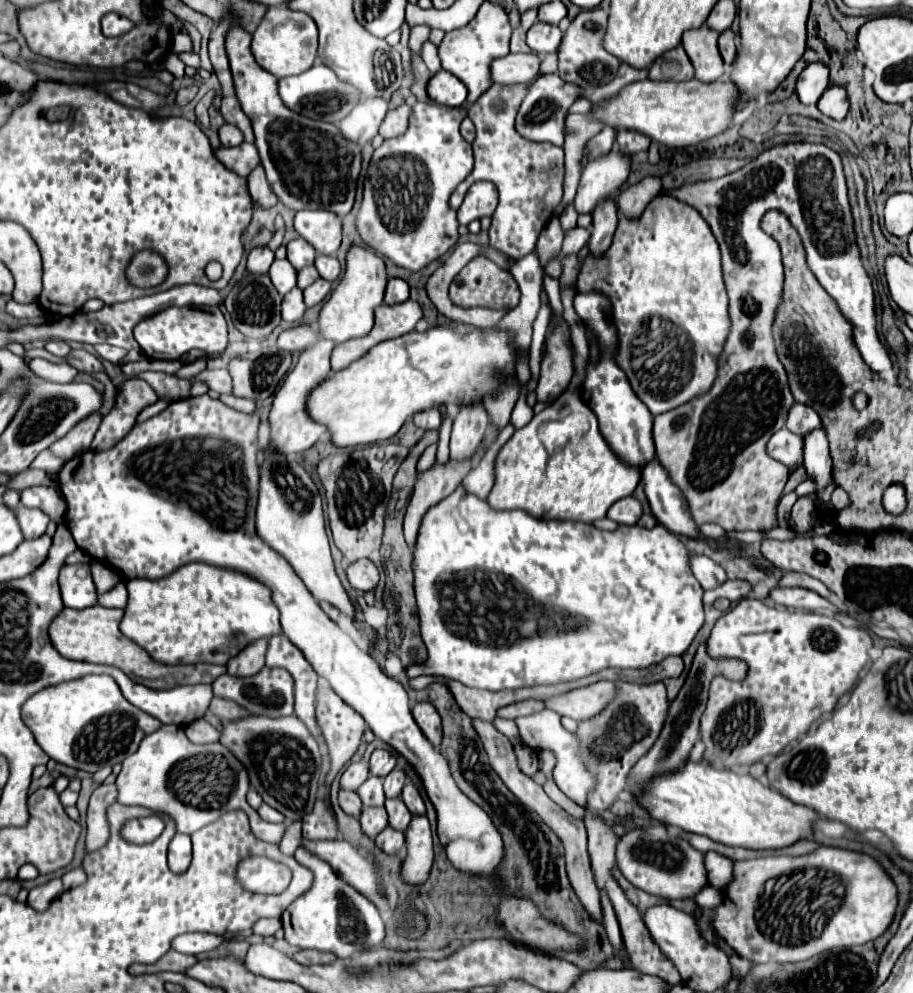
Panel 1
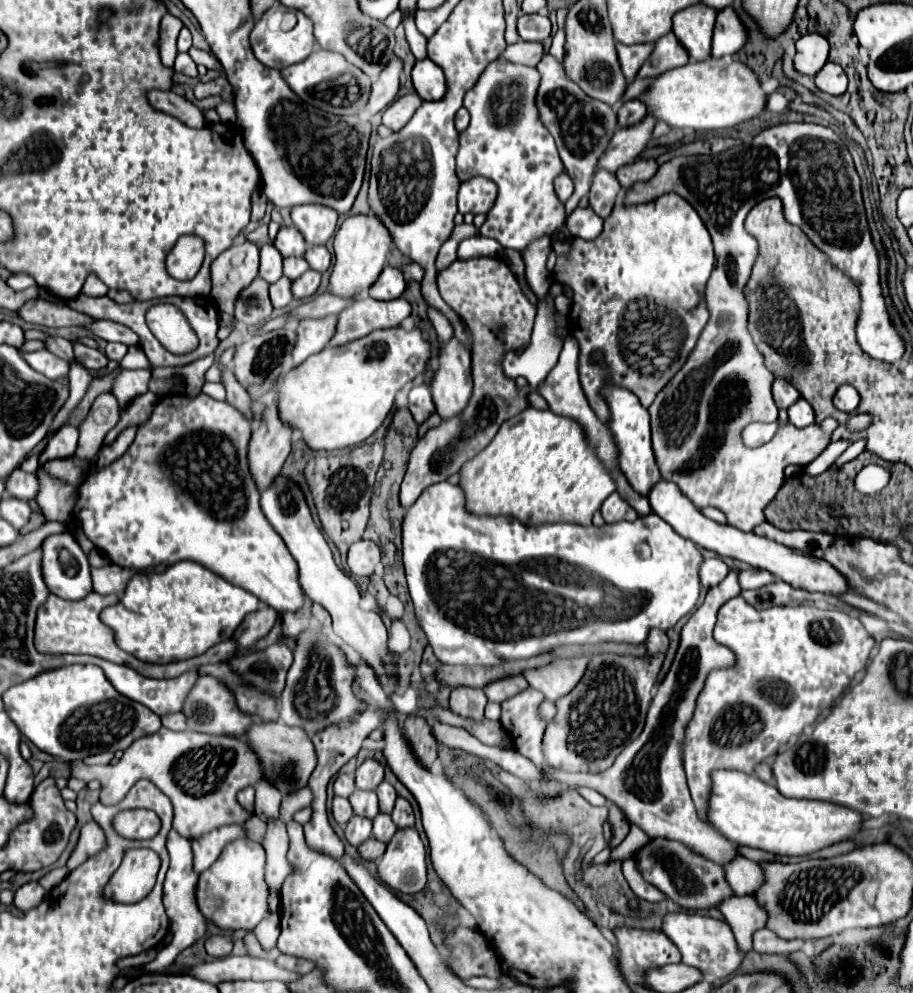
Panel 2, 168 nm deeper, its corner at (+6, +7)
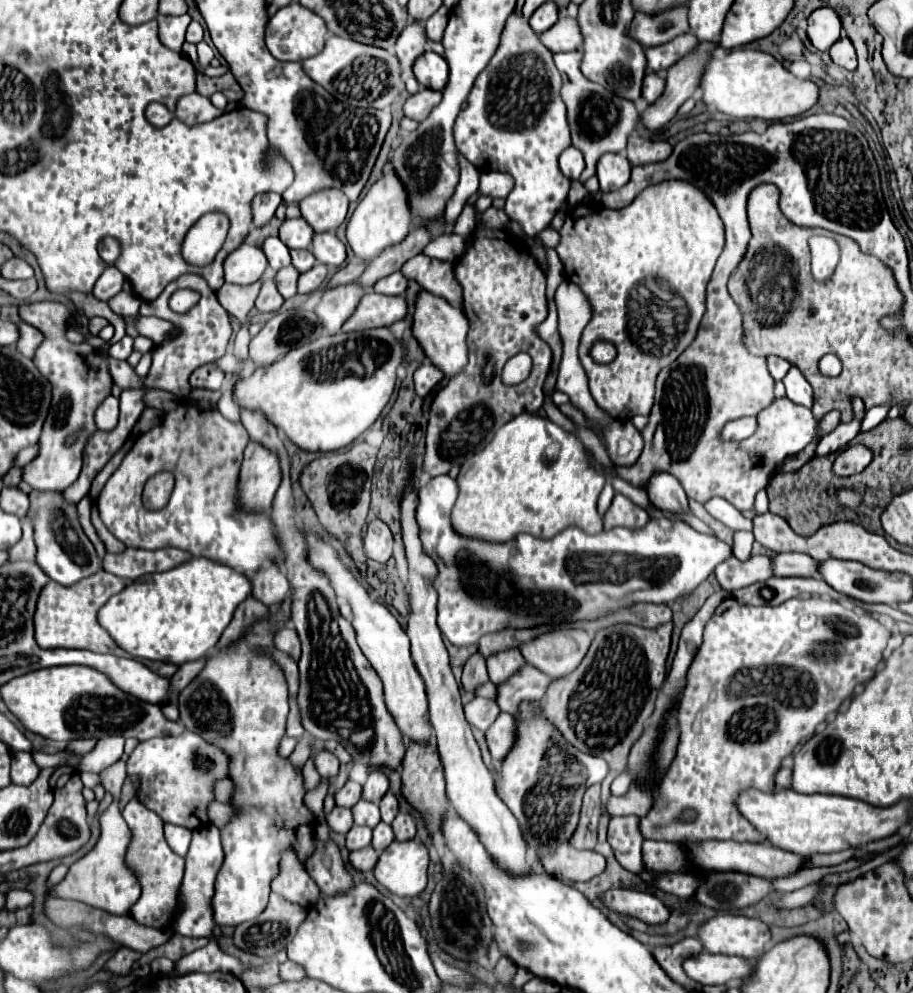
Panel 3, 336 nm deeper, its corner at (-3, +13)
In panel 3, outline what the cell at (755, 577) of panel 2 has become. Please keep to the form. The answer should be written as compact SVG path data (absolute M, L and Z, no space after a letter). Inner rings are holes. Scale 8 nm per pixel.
M781 553L773 557L777 577L817 577L817 561L805 553Z

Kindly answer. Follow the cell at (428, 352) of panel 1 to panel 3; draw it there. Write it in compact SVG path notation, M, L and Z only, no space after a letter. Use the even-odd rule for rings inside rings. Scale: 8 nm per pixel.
M387 327L357 333L325 335L315 339L313 343L307 343L305 347L289 351L285 359L279 359L267 367L257 367L251 375L241 377L233 387L233 397L241 409L261 411L269 419L269 423L281 429L287 435L287 439L295 443L299 449L323 453L337 451L353 443L381 415L381 409L391 399L395 387L395 369L401 365L403 355L403 345Z

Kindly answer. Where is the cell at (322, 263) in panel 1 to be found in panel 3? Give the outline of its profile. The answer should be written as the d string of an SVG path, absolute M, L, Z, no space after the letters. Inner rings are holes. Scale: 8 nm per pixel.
M315 233L313 243L311 243L311 251L319 259L319 263L325 263L329 267L341 267L343 261L347 259L347 249L337 239L335 233L325 233L325 235Z

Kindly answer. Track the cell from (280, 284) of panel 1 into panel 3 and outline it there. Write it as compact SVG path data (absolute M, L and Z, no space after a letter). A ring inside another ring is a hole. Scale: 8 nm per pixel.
M267 237L263 241L263 247L265 251L265 257L269 261L269 267L273 271L279 271L281 267L287 267L291 265L291 257L289 257L289 249L283 245L283 241L279 237Z

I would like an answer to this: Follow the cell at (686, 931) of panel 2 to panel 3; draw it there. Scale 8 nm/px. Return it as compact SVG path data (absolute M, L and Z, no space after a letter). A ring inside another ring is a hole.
M717 915L699 927L699 941L709 953L761 959L771 939L769 925L743 915Z

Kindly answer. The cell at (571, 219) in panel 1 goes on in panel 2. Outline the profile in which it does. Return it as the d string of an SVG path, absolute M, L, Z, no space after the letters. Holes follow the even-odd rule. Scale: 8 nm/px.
M564 171L556 181L554 181L554 187L556 187L556 195L558 195L558 199L562 201L562 203L566 203L568 199L570 199L570 195L572 195L572 179L568 177L568 173Z

